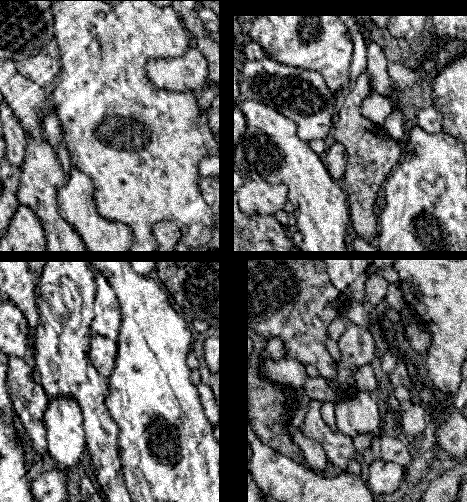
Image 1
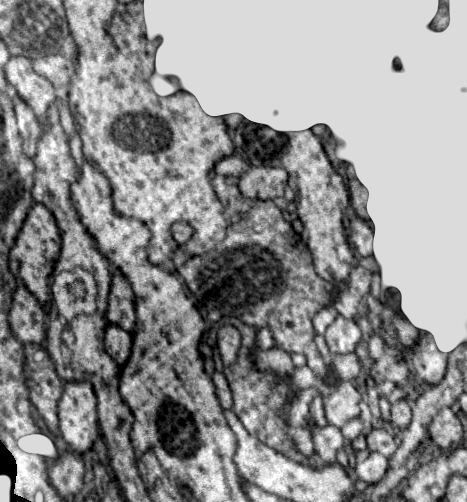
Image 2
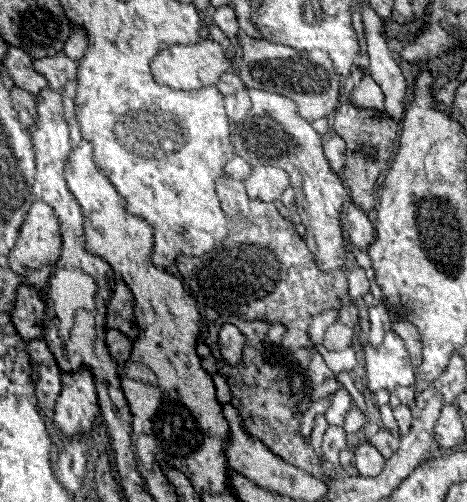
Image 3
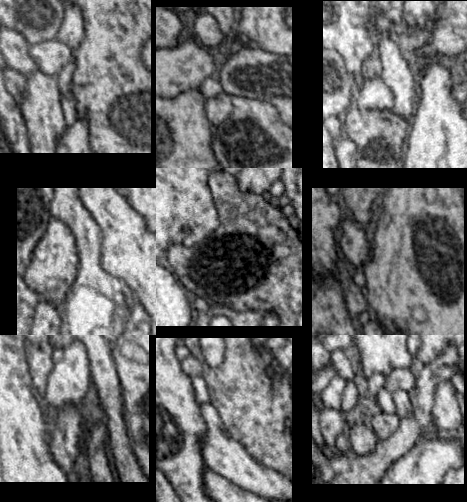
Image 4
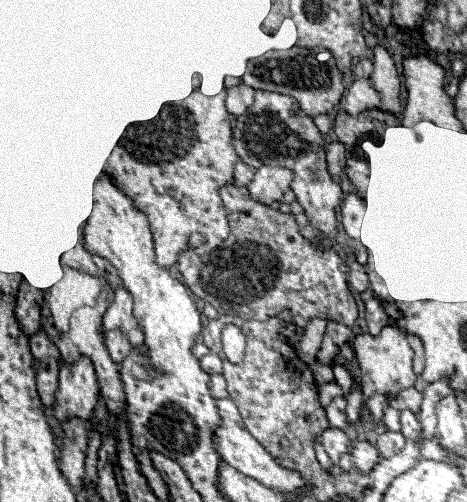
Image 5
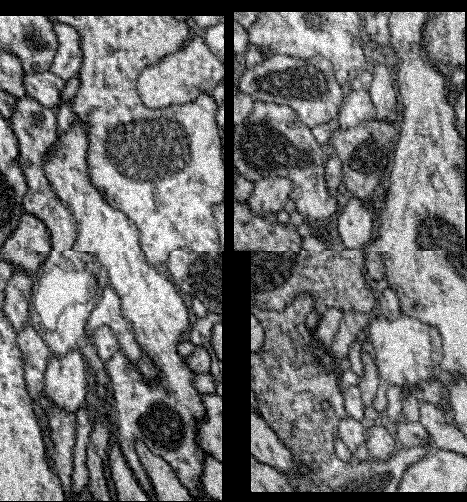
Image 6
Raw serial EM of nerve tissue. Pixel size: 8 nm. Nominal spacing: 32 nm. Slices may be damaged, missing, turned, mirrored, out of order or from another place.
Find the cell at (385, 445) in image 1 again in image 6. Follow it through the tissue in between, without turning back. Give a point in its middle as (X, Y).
(410, 434)

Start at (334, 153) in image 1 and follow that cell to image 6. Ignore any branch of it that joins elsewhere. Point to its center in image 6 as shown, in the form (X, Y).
(334, 165)

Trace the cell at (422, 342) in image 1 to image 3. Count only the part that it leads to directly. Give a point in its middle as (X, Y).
(410, 335)

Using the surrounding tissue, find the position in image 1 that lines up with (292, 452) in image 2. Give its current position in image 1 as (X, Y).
(306, 461)

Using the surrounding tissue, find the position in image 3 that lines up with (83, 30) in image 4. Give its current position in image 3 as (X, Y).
(89, 45)

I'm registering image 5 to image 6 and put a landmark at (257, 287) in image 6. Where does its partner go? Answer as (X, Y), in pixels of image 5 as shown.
(240, 298)

